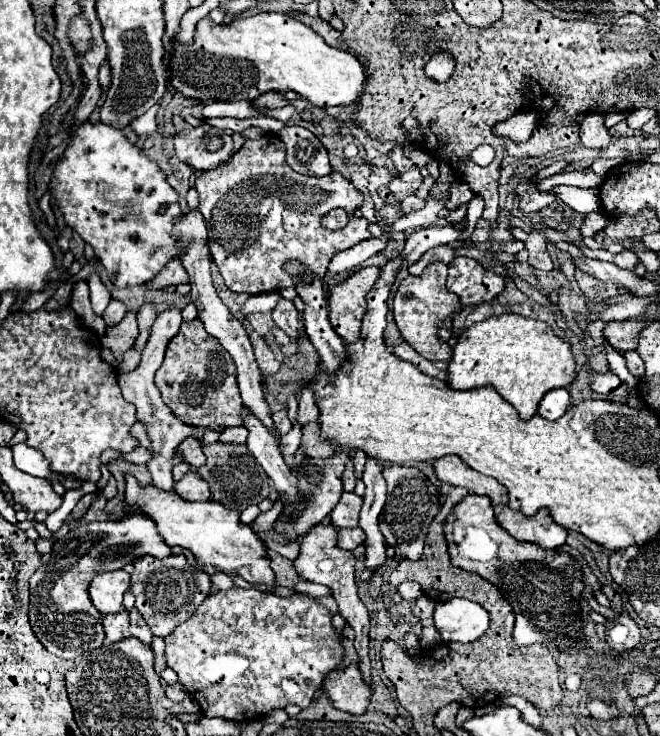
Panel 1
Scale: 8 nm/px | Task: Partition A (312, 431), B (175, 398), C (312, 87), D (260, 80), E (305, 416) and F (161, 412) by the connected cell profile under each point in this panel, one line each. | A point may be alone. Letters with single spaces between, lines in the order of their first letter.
A
B
C D
E
F

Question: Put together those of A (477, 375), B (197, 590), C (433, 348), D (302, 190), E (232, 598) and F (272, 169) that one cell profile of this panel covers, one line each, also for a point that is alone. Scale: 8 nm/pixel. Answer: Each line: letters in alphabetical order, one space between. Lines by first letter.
A
B
C
D F
E

